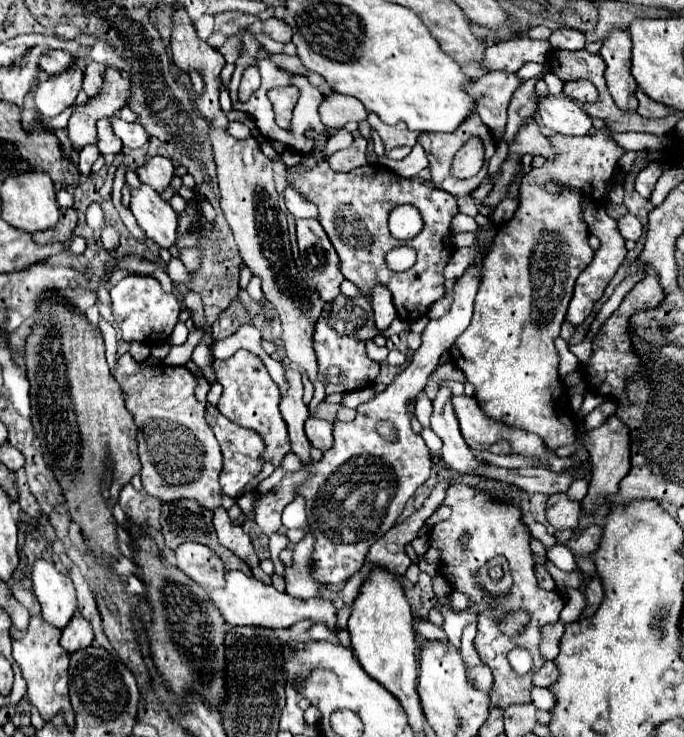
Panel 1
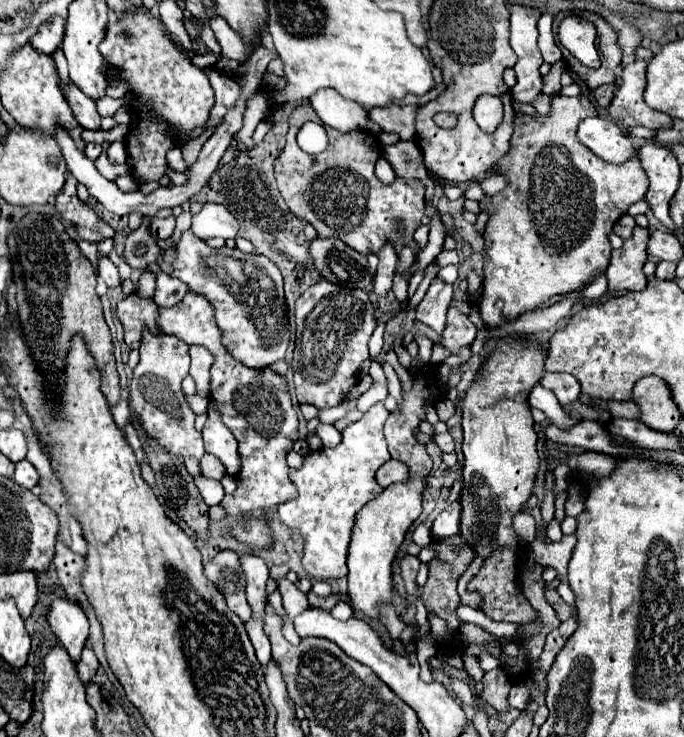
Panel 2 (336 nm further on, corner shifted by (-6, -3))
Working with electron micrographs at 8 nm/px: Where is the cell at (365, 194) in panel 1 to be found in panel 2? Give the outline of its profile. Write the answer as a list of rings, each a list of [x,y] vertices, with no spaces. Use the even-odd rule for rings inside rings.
[[[301,102],[293,114],[289,116],[289,132],[287,132],[287,144],[281,150],[281,154],[275,160],[275,180],[279,186],[281,196],[285,198],[287,206],[291,208],[291,212],[299,218],[299,220],[307,220],[317,232],[319,236],[327,238],[327,236],[335,236],[339,240],[343,240],[347,246],[355,248],[361,254],[377,254],[379,248],[383,244],[393,244],[397,248],[397,252],[409,244],[413,250],[417,250],[417,242],[413,240],[413,232],[417,230],[417,226],[421,226],[421,218],[425,214],[425,200],[423,200],[423,184],[421,180],[403,180],[403,178],[395,178],[393,184],[383,184],[377,176],[375,176],[375,162],[377,156],[381,156],[381,142],[375,134],[369,132],[337,132],[335,128],[325,126],[327,136],[329,136],[329,146],[325,152],[311,156],[307,152],[303,152],[297,146],[297,132],[305,122],[319,122],[319,116],[313,112],[313,106],[309,102]],[[397,224],[401,224],[405,228],[405,232],[397,230]]]

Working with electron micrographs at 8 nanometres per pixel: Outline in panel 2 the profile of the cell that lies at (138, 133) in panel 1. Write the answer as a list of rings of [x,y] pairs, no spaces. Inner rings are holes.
[[[69,82],[65,86],[65,98],[69,100],[69,108],[71,108],[75,120],[81,124],[81,128],[99,130],[101,116],[97,114],[97,108],[95,108],[95,100],[93,98],[85,96],[73,82]]]

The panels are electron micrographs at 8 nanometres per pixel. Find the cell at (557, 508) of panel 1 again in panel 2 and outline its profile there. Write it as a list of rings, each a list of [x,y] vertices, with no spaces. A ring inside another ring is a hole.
[[[563,536],[557,544],[533,544],[535,562],[541,566],[551,566],[557,570],[557,580],[567,580],[567,564],[571,560],[573,548],[575,548],[575,536]]]

